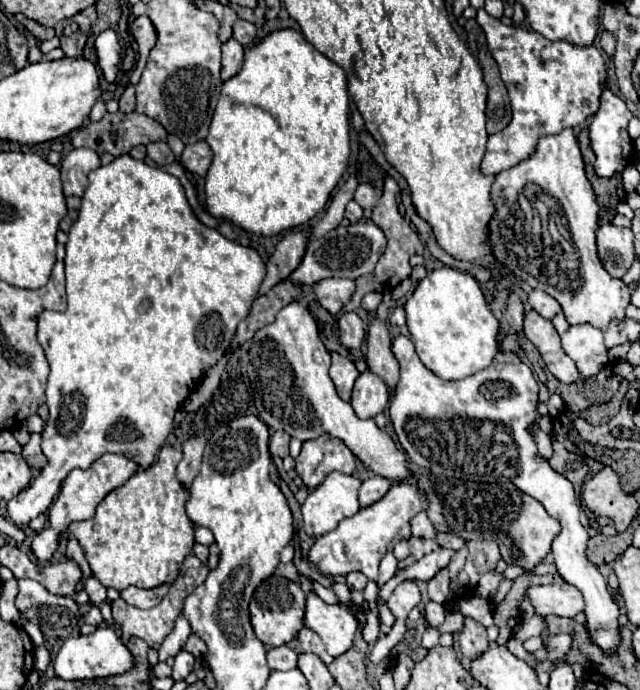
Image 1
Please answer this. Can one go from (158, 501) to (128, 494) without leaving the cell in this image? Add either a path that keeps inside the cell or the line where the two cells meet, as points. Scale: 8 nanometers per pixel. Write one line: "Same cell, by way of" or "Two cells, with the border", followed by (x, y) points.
Same cell, by way of (145, 496)

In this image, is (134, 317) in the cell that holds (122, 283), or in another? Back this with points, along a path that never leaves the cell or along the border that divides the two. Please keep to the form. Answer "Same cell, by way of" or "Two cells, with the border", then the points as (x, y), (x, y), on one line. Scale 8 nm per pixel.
Same cell, by way of (131, 314)

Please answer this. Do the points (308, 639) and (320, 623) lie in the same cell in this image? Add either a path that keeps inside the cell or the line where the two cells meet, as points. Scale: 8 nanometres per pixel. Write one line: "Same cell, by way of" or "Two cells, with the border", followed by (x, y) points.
Two cells, with the border (305, 627), (313, 629), (319, 635), (327, 653), (334, 658)

